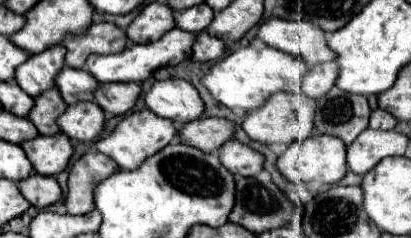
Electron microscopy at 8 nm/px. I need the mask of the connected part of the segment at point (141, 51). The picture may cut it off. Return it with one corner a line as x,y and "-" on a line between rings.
173,28
167,34
163,34
159,40
149,42
149,44
133,44
125,48
123,52
117,54
91,54
85,62
87,72
97,80
97,82
145,82
157,68
163,66
175,66
181,60
191,56
191,44
193,44
193,34

